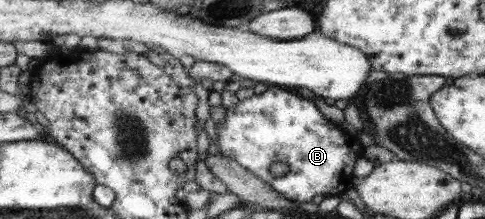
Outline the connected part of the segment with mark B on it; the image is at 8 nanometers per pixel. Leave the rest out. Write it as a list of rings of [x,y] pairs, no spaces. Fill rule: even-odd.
[[[276,86],[268,88],[263,94],[254,94],[251,98],[233,102],[227,107],[224,121],[216,123],[218,141],[215,142],[225,157],[231,158],[250,169],[258,178],[267,182],[274,190],[288,199],[298,202],[310,202],[316,194],[338,195],[352,189],[352,168],[354,162],[362,156],[362,144],[354,133],[342,129],[338,124],[328,120],[314,102],[280,90]],[[274,162],[286,162],[289,171],[283,176],[272,176],[270,166]]]

